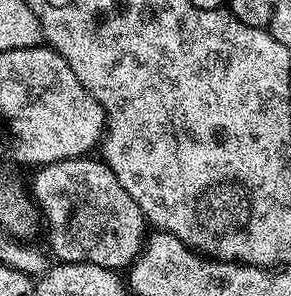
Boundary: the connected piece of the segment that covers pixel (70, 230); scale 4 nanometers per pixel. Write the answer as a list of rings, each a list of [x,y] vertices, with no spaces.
[[[84,157],[81,159],[66,159],[65,161],[57,161],[56,163],[44,163],[38,168],[39,171],[32,177],[29,182],[29,194],[35,201],[36,207],[39,208],[42,226],[47,231],[47,243],[51,246],[50,254],[54,256],[60,263],[92,263],[93,265],[101,265],[107,267],[110,271],[118,272],[119,267],[122,269],[130,268],[140,253],[143,251],[144,242],[149,234],[149,224],[147,218],[141,213],[141,209],[137,209],[137,201],[133,201],[133,197],[129,197],[129,193],[125,193],[121,181],[117,181],[117,173],[113,173],[113,169],[109,169],[109,165],[104,163],[99,157]]]

